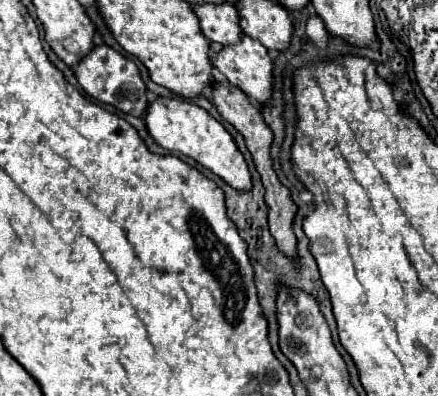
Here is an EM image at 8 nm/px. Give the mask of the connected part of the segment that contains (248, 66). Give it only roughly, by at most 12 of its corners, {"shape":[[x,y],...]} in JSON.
{"shape":[[243,35],[213,63],[259,105],[273,95],[273,61]]}

